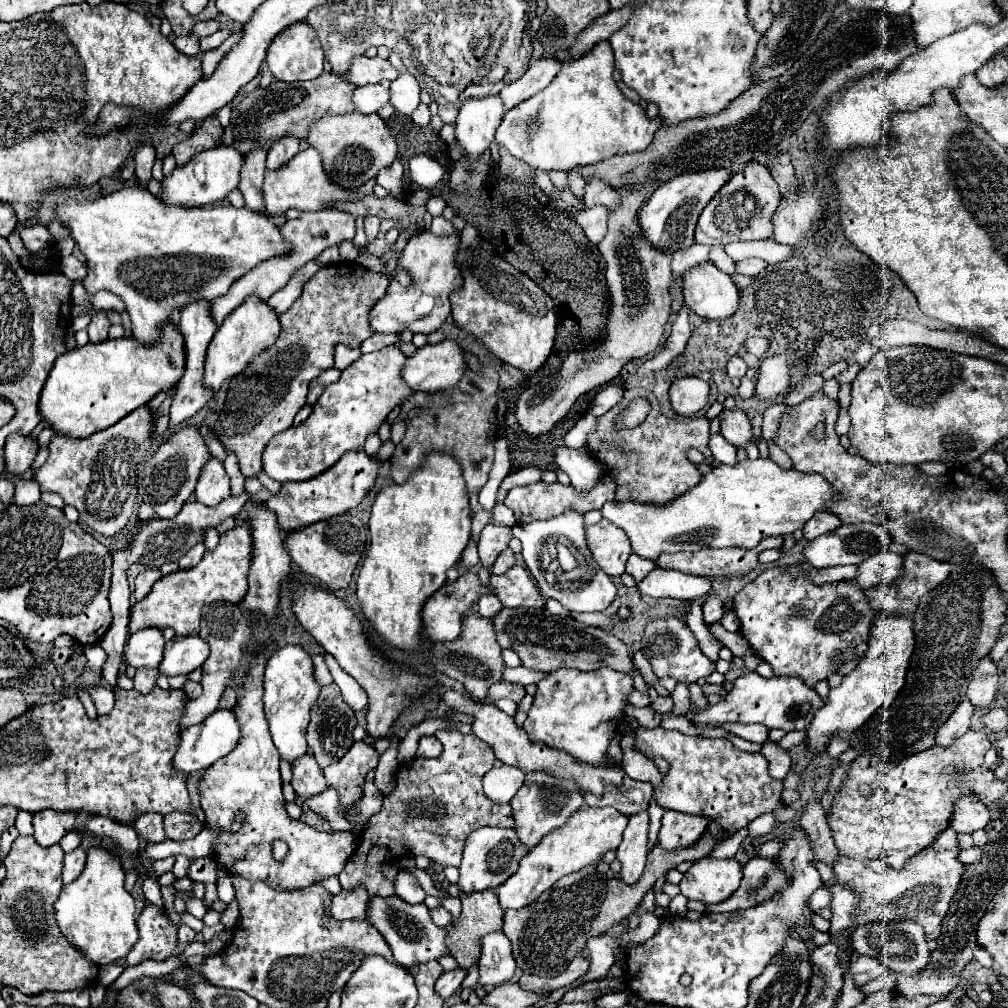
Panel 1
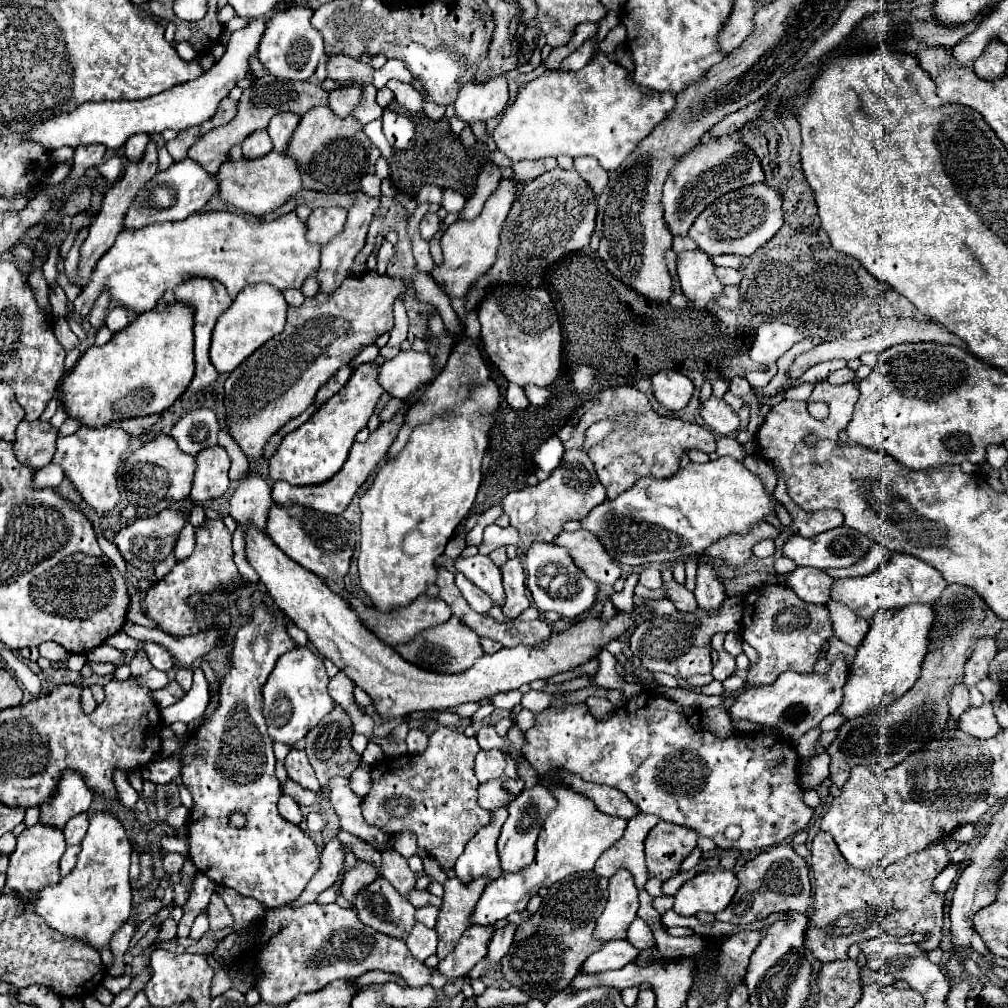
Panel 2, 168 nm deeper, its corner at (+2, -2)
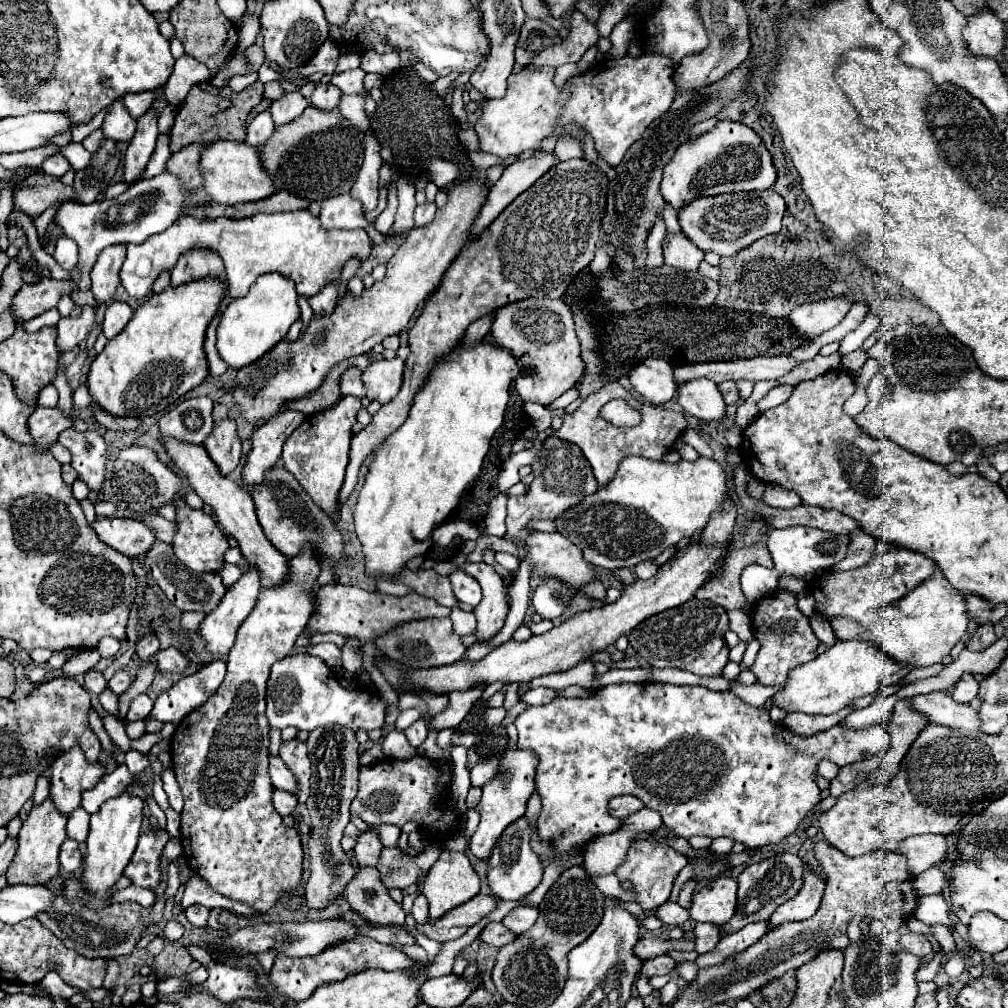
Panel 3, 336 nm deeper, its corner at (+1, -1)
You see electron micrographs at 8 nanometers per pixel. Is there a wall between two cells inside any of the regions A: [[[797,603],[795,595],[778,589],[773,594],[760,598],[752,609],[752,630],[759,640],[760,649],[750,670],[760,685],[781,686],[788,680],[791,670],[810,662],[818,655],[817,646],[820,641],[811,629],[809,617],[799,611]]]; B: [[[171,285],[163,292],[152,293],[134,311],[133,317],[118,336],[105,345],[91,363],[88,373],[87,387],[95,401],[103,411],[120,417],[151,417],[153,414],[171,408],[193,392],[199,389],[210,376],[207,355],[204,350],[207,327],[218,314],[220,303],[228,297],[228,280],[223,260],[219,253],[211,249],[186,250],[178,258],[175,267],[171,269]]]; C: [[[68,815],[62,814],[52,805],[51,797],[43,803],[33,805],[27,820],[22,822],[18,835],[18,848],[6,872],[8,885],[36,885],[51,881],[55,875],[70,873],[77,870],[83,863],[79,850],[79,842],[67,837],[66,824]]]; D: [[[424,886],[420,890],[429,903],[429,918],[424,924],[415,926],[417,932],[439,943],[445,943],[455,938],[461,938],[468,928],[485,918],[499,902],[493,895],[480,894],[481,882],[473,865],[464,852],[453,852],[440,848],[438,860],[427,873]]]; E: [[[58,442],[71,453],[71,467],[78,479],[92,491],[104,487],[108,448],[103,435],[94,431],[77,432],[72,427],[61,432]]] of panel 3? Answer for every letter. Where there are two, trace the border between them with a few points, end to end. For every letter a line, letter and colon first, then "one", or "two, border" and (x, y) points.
A: one
B: two, border (225, 277), (205, 276), (181, 285), (171, 285)
C: two, border (67, 838), (60, 844), (57, 856), (61, 873)
D: two, border (479, 894), (477, 893), (465, 903), (449, 909), (434, 921), (428, 919)
E: one

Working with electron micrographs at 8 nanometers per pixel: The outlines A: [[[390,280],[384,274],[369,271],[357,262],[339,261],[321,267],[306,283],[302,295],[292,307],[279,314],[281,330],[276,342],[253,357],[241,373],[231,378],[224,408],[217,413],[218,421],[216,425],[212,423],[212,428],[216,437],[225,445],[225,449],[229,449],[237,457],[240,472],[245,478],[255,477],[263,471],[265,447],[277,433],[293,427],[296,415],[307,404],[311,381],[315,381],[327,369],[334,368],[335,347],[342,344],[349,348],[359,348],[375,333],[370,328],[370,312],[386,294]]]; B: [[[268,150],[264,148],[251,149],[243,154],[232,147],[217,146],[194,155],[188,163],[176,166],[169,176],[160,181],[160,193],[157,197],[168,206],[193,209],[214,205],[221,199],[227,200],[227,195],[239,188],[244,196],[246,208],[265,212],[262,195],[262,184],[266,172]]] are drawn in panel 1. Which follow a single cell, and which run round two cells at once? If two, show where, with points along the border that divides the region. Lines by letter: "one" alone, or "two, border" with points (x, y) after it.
A: one
B: two, border (244, 154), (239, 171), (239, 187)

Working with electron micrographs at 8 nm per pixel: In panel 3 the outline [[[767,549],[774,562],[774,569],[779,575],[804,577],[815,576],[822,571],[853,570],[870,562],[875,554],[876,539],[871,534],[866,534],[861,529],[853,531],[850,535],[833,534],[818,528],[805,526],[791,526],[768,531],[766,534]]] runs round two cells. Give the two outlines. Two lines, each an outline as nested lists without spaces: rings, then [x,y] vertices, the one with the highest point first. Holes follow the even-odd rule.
[[[805,526],[770,528],[766,535],[767,549],[773,558],[774,569],[779,575],[815,576],[822,571],[832,569],[835,564],[841,562],[847,555],[849,547],[849,535],[833,534]]]
[[[861,529],[849,535],[849,547],[845,558],[832,567],[834,571],[853,570],[870,562],[875,554],[876,539]]]

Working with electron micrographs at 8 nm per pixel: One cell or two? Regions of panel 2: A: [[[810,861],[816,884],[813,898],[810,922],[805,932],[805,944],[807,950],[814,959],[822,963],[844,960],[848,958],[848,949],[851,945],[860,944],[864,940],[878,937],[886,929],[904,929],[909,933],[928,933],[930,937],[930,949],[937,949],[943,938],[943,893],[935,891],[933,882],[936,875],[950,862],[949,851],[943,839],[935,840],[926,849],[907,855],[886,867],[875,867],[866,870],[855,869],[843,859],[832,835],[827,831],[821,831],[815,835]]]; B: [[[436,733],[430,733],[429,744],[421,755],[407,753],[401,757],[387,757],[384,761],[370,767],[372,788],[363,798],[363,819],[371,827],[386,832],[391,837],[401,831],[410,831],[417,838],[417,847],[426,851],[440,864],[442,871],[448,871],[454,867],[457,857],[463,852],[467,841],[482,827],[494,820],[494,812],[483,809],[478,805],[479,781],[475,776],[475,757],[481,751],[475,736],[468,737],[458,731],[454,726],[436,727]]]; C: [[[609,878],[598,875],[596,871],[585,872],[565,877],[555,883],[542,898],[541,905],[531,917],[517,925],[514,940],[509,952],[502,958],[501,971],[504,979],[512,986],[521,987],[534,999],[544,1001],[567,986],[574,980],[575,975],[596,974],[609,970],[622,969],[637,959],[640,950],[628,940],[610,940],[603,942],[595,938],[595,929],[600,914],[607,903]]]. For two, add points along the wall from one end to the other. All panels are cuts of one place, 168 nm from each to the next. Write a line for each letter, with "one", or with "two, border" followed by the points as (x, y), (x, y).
A: one
B: one
C: two, border (603, 942), (600, 947), (583, 961), (580, 967), (581, 972)

